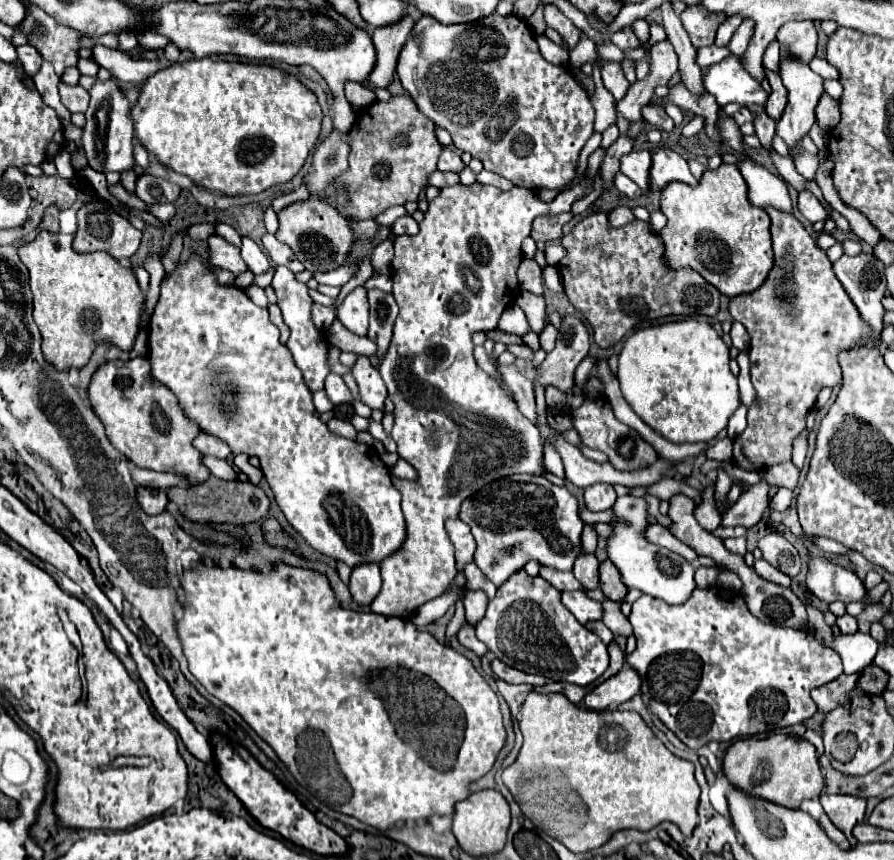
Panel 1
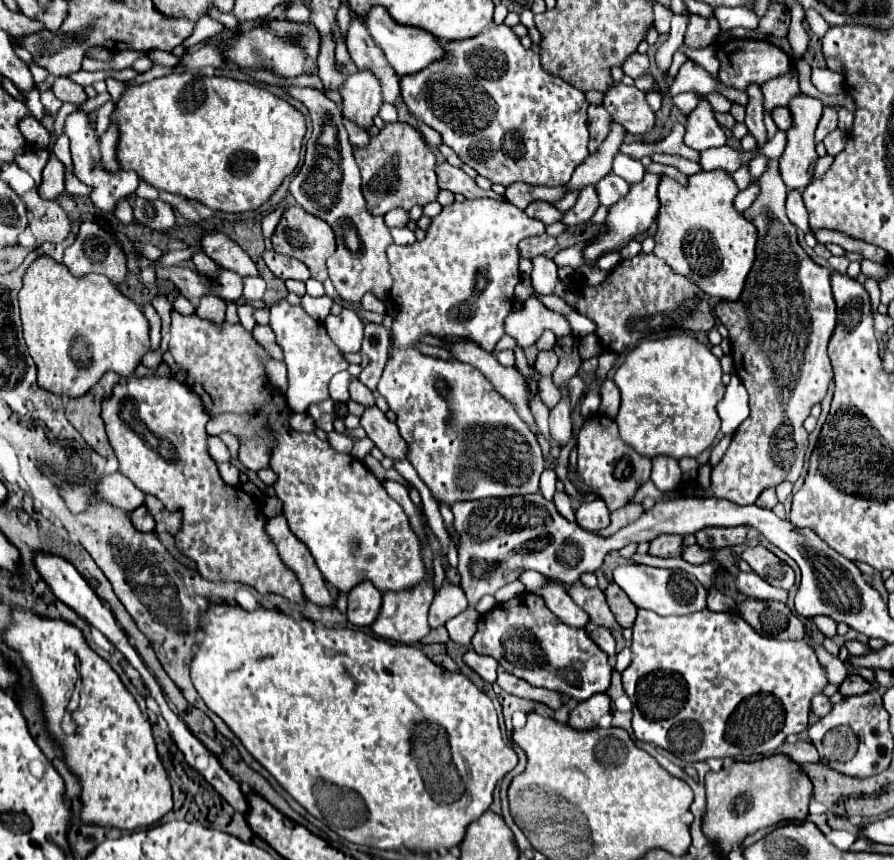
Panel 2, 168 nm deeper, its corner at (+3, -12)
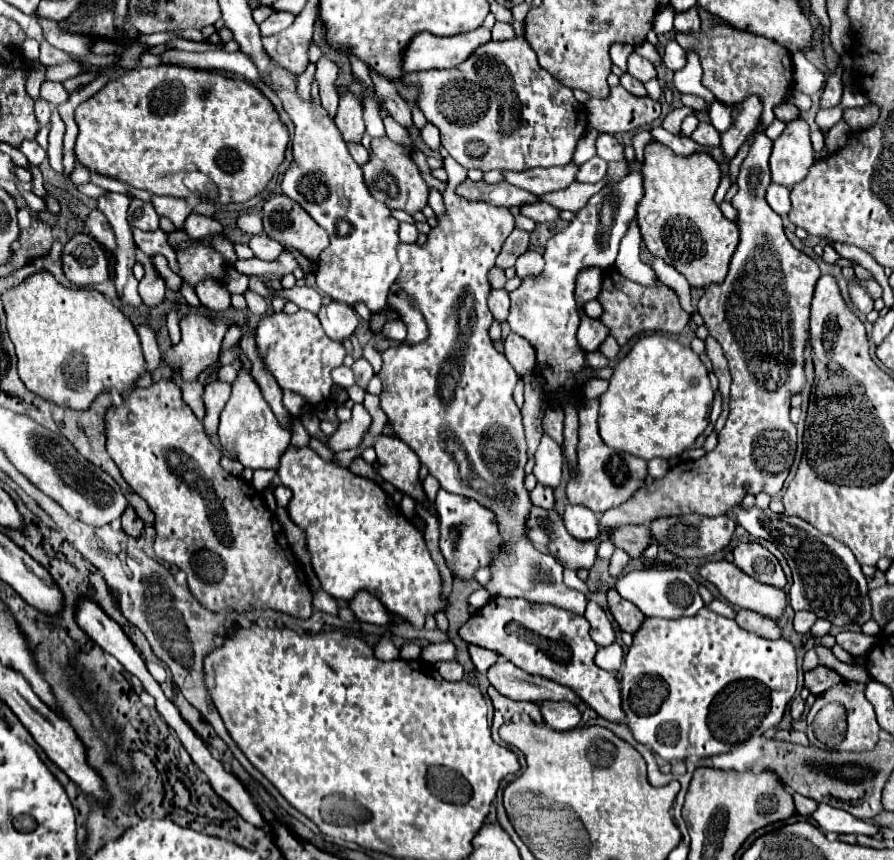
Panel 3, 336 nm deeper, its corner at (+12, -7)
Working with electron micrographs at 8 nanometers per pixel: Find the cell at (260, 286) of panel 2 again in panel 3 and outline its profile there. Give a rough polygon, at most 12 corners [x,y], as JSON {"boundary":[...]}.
{"boundary":[[255,291],[243,293],[247,307],[255,315],[267,311],[267,301]]}

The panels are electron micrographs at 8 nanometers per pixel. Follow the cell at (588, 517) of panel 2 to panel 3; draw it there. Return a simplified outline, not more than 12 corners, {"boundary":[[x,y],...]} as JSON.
{"boundary":[[567,505],[563,515],[575,539],[599,535],[597,513],[585,505]]}

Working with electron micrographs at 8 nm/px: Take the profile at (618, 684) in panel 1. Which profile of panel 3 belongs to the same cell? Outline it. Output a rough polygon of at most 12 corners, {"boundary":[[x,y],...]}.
{"boundary":[[545,701],[541,713],[555,731],[579,727],[581,711],[569,701]]}

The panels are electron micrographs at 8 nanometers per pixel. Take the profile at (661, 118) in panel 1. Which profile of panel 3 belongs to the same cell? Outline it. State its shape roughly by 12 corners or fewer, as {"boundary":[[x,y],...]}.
{"boundary":[[621,85],[585,103],[601,133],[649,129],[661,105]]}

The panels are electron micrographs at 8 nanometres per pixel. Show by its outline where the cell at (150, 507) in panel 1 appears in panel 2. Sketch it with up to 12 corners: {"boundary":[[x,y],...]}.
{"boundary":[[146,506],[130,514],[138,532],[152,532],[154,518]]}

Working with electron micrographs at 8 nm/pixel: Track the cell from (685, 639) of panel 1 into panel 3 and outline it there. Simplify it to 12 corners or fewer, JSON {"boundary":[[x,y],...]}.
{"boundary":[[703,607],[645,617],[621,667],[665,761],[777,727],[797,653]]}

